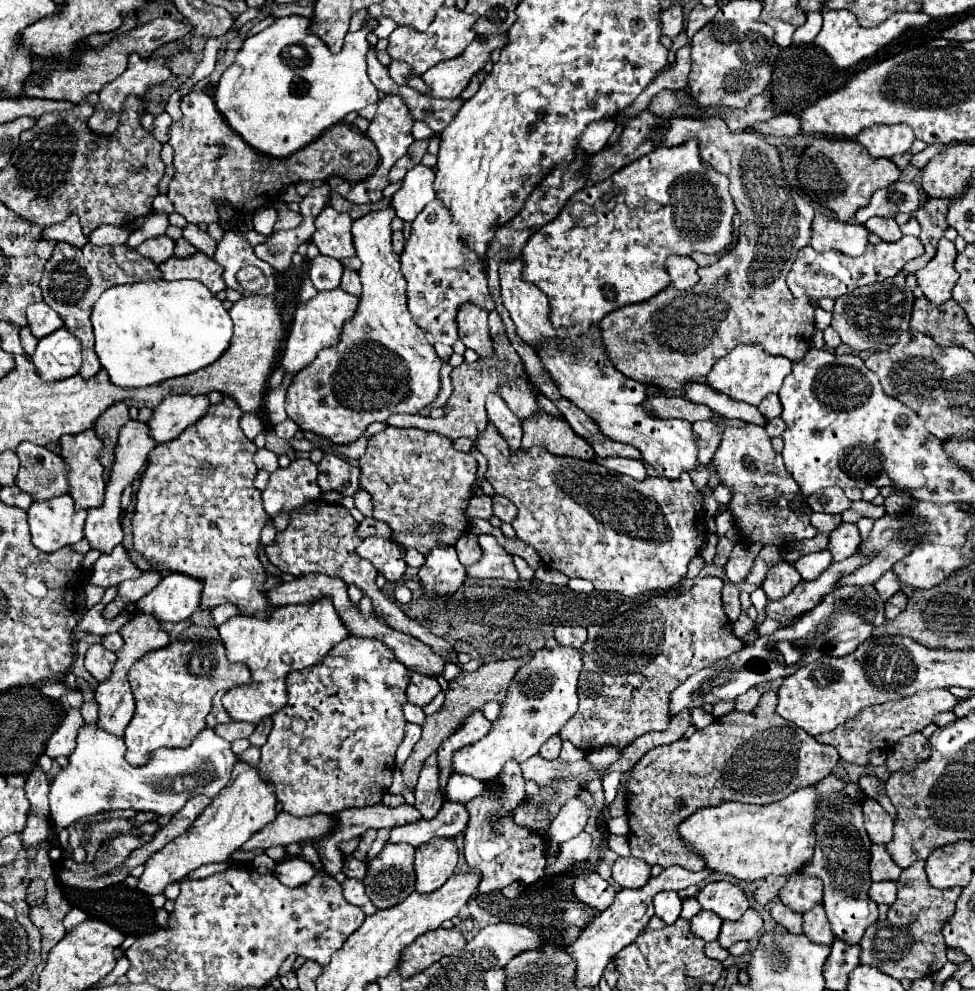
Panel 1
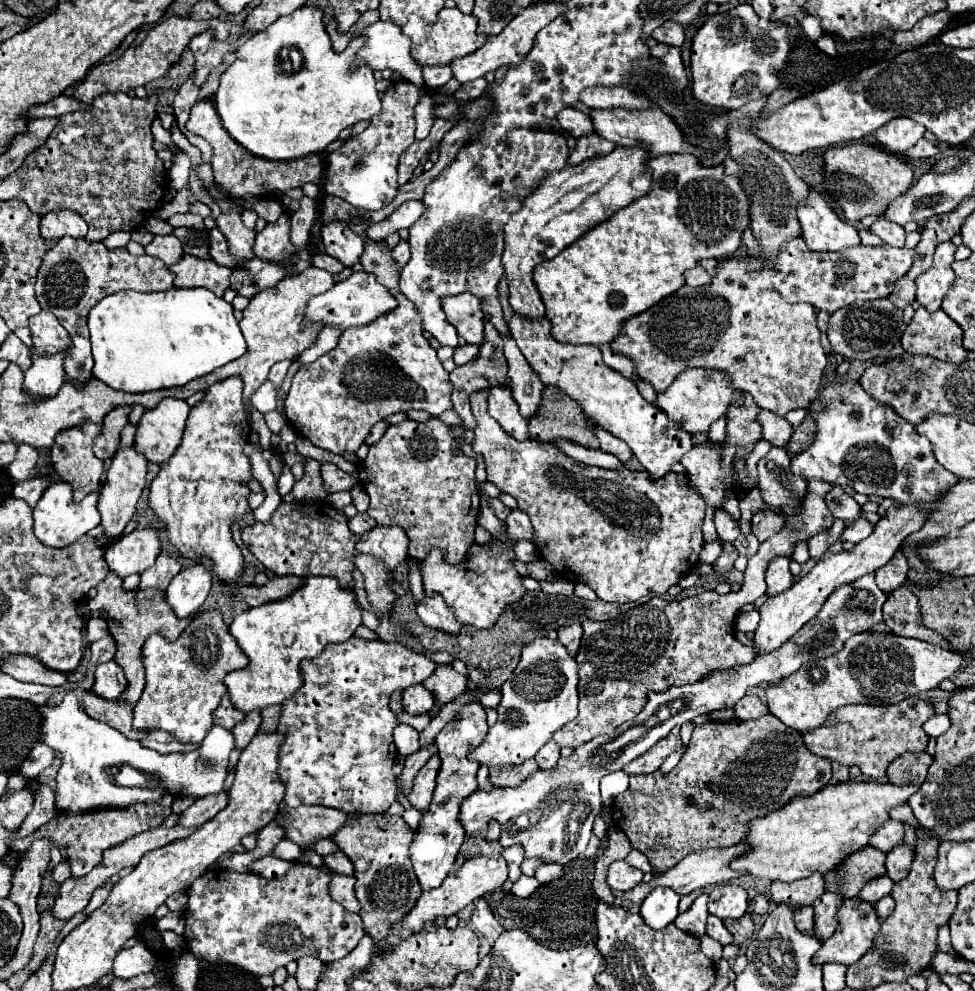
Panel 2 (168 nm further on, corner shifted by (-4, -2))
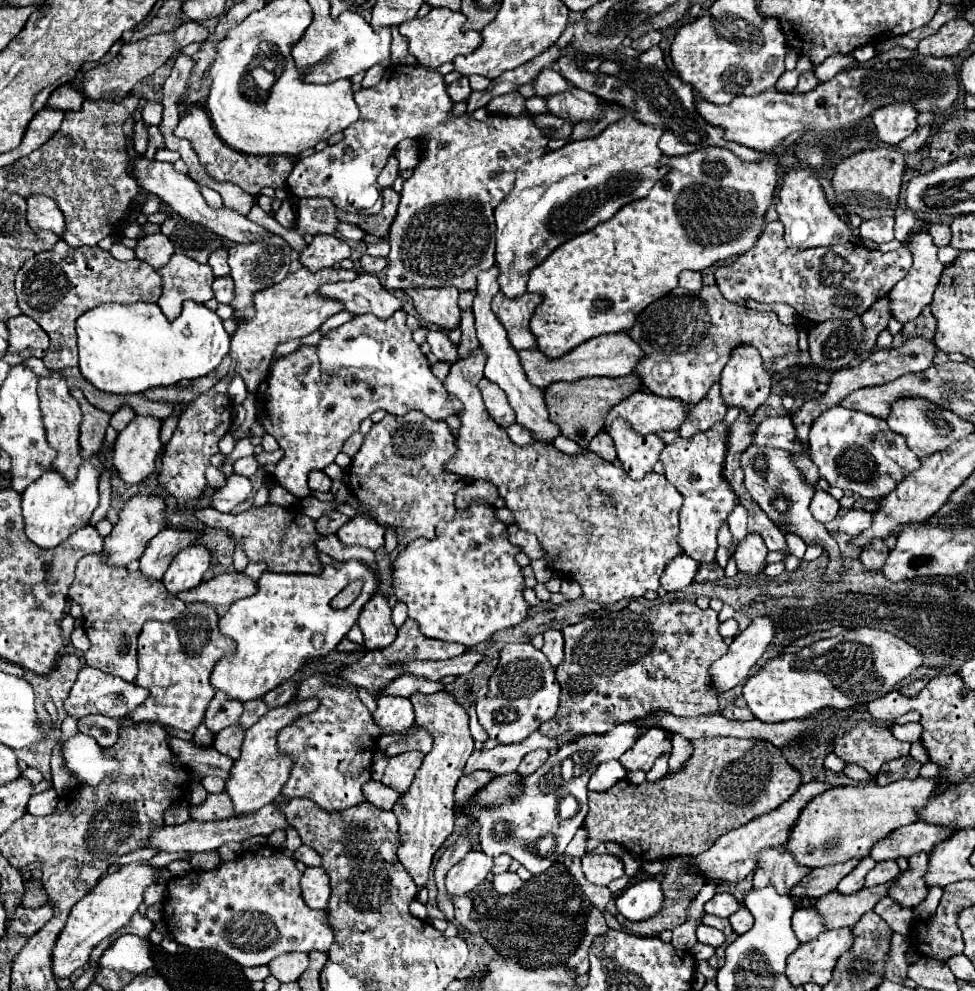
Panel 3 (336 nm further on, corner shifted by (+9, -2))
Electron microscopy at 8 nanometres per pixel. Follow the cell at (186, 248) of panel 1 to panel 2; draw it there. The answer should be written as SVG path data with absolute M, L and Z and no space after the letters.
M177 227L177 229L173 229L173 235L183 243L183 251L187 255L195 255L199 259L211 259L209 257L209 231L207 229Z

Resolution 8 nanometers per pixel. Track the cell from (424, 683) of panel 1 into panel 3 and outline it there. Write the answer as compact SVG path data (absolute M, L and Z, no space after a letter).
M382 695L378 699L378 709L374 713L374 721L386 733L404 731L414 723L414 707L412 707L410 699Z

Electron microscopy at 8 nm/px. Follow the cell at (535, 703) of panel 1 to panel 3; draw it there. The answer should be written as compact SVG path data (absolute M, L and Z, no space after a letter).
M510 643L500 651L500 663L490 677L490 691L476 701L476 711L478 721L490 739L500 745L512 745L522 743L544 721L550 721L556 715L558 705L560 685L546 655L532 643Z

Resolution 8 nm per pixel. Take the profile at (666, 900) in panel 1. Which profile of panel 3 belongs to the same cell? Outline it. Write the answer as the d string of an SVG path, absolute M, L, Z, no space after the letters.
M656 879L640 881L632 887L626 887L616 897L618 913L622 913L628 921L634 923L656 915L662 909L662 903L664 903L664 893L660 883L656 883Z

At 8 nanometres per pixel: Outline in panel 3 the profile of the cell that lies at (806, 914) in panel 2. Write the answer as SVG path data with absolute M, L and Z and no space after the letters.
M804 907L804 909L794 911L792 927L794 927L794 933L800 939L800 943L808 943L810 939L814 939L816 935L820 935L824 931L824 921L820 919L820 915L814 907Z

